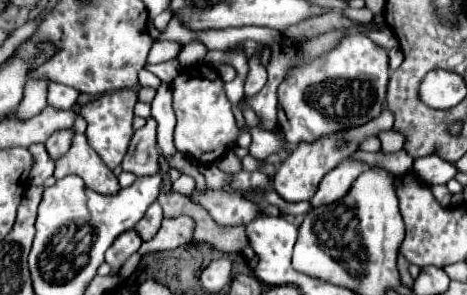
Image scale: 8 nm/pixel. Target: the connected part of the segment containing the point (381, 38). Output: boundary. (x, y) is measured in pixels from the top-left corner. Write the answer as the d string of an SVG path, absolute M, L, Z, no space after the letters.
M385 28L385 30L373 30L369 36L371 36L379 46L383 46L383 48L399 46L399 42L397 42L397 38L395 38L393 30L389 30L389 28Z

